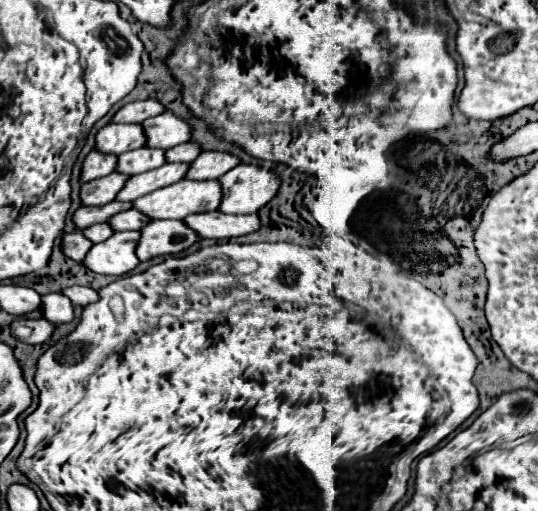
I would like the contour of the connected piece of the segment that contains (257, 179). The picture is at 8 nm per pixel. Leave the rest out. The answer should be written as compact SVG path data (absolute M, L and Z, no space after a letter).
M238 164L218 180L224 194L218 210L226 214L256 214L276 196L280 186L274 172L250 164Z

